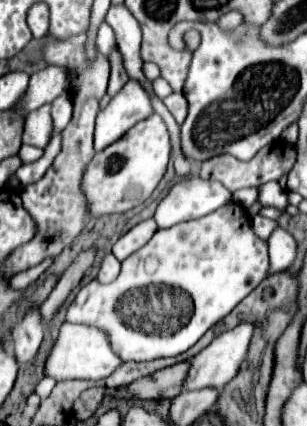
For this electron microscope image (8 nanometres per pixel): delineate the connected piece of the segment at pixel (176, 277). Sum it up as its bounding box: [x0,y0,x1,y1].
[66,205,268,361]

